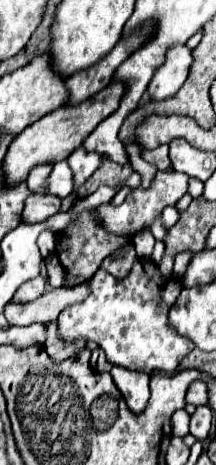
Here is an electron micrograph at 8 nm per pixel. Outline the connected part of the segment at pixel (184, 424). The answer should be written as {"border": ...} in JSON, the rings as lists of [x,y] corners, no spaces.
{"border":[[[177,410],[173,416],[171,416],[171,428],[173,428],[173,436],[187,436],[189,434],[189,420],[191,416],[185,412],[185,410]]]}

